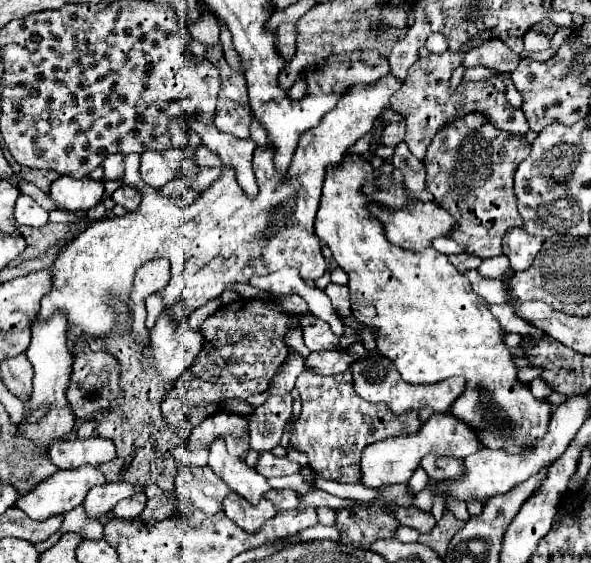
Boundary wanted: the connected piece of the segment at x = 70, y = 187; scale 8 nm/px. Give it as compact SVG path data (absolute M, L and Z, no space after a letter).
M62 175L58 181L52 183L50 197L54 199L58 209L88 211L96 207L104 197L104 183L92 181L90 177L72 179L68 175Z

